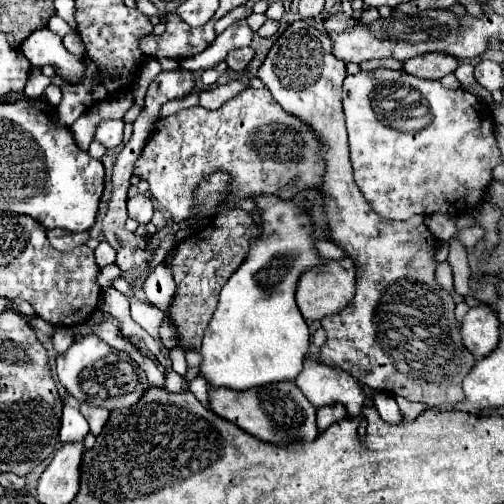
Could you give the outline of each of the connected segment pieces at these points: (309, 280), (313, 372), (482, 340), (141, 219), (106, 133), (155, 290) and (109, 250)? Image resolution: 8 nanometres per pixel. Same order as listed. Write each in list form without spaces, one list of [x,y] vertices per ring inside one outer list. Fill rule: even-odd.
[[[344,258],[340,262],[326,260],[322,272],[306,272],[300,278],[298,290],[296,290],[296,302],[306,320],[322,320],[324,316],[332,316],[336,312],[342,312],[354,298],[356,292],[356,274],[354,274],[354,262],[350,258]]]
[[[304,360],[302,372],[296,376],[294,384],[302,394],[316,406],[344,404],[350,416],[360,416],[364,404],[364,392],[360,384],[342,368],[326,366],[318,360]]]
[[[488,304],[472,306],[462,320],[462,336],[466,348],[470,348],[476,358],[488,356],[500,340],[498,314]]]
[[[138,194],[128,200],[128,216],[138,224],[148,224],[154,214],[154,202],[146,194]]]
[[[104,120],[96,130],[96,140],[100,140],[106,148],[116,148],[122,142],[122,120]]]
[[[168,256],[144,280],[144,294],[162,312],[168,312],[168,308],[172,304],[172,298],[176,294],[176,284],[174,284],[172,272],[170,272],[170,268],[166,264],[168,264]]]
[[[100,242],[100,246],[94,250],[94,254],[96,254],[96,264],[100,268],[104,268],[116,260],[116,252],[108,242]]]

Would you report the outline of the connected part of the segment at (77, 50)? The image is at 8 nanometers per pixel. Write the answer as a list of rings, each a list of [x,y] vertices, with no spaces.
[[[78,32],[66,34],[66,36],[64,36],[64,46],[66,46],[66,50],[68,50],[70,54],[74,54],[74,56],[78,56],[78,58],[84,56],[84,44],[80,42]]]

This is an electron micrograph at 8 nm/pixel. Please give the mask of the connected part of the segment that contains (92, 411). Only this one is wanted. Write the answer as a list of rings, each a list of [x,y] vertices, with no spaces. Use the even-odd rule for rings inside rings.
[[[80,404],[80,412],[82,412],[82,416],[88,420],[88,424],[90,424],[90,432],[94,434],[94,436],[98,436],[98,432],[102,430],[102,426],[106,424],[106,420],[108,420],[108,410],[106,408],[100,408],[100,406],[92,406],[92,404]]]

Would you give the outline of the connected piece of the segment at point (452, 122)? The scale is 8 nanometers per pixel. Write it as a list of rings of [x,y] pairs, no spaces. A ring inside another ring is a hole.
[[[374,70],[374,72],[360,72],[360,74],[354,74],[354,76],[346,76],[346,80],[344,80],[344,88],[342,88],[342,102],[344,102],[344,114],[346,114],[346,126],[348,126],[348,144],[350,144],[350,160],[352,160],[352,168],[354,168],[354,180],[356,180],[356,184],[358,184],[358,188],[362,190],[362,194],[366,196],[366,200],[374,206],[374,210],[380,214],[380,216],[384,216],[384,218],[392,218],[392,220],[408,220],[410,216],[414,216],[414,214],[436,214],[436,212],[440,212],[440,214],[452,214],[452,216],[458,216],[458,214],[468,214],[468,212],[472,212],[480,202],[482,202],[482,198],[484,198],[484,190],[486,190],[486,186],[488,186],[488,182],[492,180],[492,170],[494,170],[494,166],[496,166],[496,162],[498,162],[498,148],[496,148],[496,136],[494,136],[494,128],[492,128],[492,116],[490,116],[490,112],[488,112],[488,106],[484,106],[482,104],[482,110],[480,110],[480,100],[474,96],[474,94],[470,94],[470,92],[466,92],[466,90],[462,90],[462,88],[456,88],[456,90],[448,90],[448,88],[444,88],[438,80],[422,80],[422,78],[416,78],[416,76],[410,76],[410,74],[406,74],[404,70]],[[386,84],[392,84],[392,86],[388,86],[388,92],[390,92],[390,88],[392,88],[392,92],[394,92],[394,86],[398,88],[398,86],[410,86],[410,88],[414,88],[414,90],[418,90],[420,94],[422,94],[422,100],[428,104],[428,108],[430,108],[430,114],[434,116],[434,120],[430,122],[430,126],[426,126],[424,130],[420,130],[420,132],[400,132],[400,130],[396,130],[396,128],[392,128],[392,126],[388,126],[386,122],[382,122],[382,112],[380,112],[380,108],[378,108],[378,102],[380,100],[384,100],[386,98]]]

